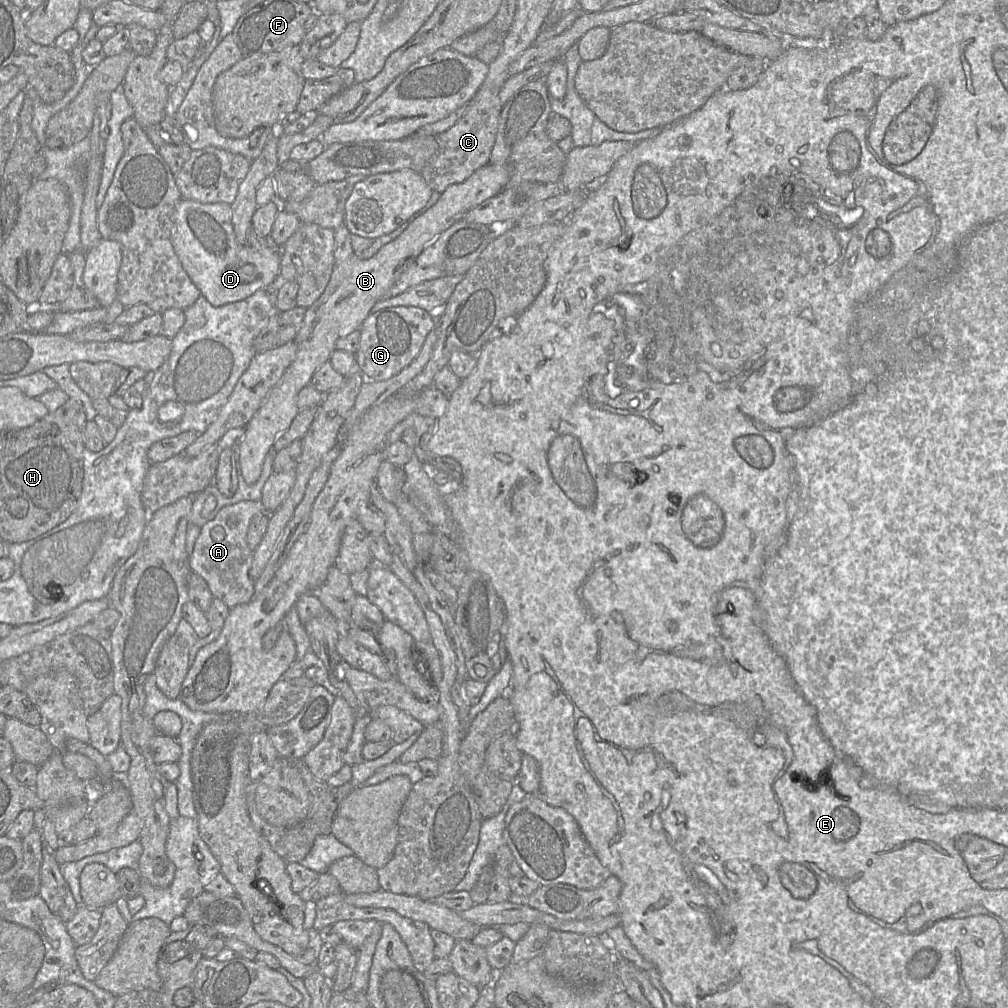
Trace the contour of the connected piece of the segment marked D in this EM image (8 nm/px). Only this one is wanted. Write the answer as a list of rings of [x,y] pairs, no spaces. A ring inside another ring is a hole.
[[[181,198],[172,215],[171,242],[191,281],[215,307],[244,300],[279,277],[280,248],[272,245],[272,249],[257,251],[239,243],[228,203],[200,203]]]

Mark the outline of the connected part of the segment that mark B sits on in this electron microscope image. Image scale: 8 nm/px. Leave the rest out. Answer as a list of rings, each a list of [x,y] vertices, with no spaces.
[[[488,163],[476,170],[467,180],[452,184],[441,193],[438,201],[414,219],[393,241],[385,244],[371,258],[358,257],[351,244],[351,233],[345,224],[335,230],[333,249],[334,266],[329,283],[319,299],[307,310],[295,341],[297,353],[279,382],[270,391],[263,404],[245,427],[245,436],[238,444],[238,474],[249,485],[260,477],[266,455],[273,450],[275,440],[292,424],[299,409],[299,391],[310,384],[316,370],[329,361],[339,338],[360,330],[373,306],[386,298],[387,292],[397,283],[407,264],[442,232],[483,201],[498,195],[507,185],[510,171],[503,165]]]

